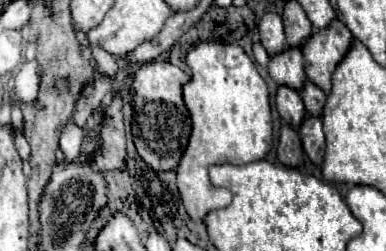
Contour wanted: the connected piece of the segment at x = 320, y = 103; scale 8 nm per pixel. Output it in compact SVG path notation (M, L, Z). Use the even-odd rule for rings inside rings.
M305 82L299 94L301 94L303 102L305 102L305 110L307 110L309 114L313 114L313 116L321 116L321 110L323 110L325 100L327 100L325 92L323 92L319 86L315 86L315 84L311 84L311 82Z

